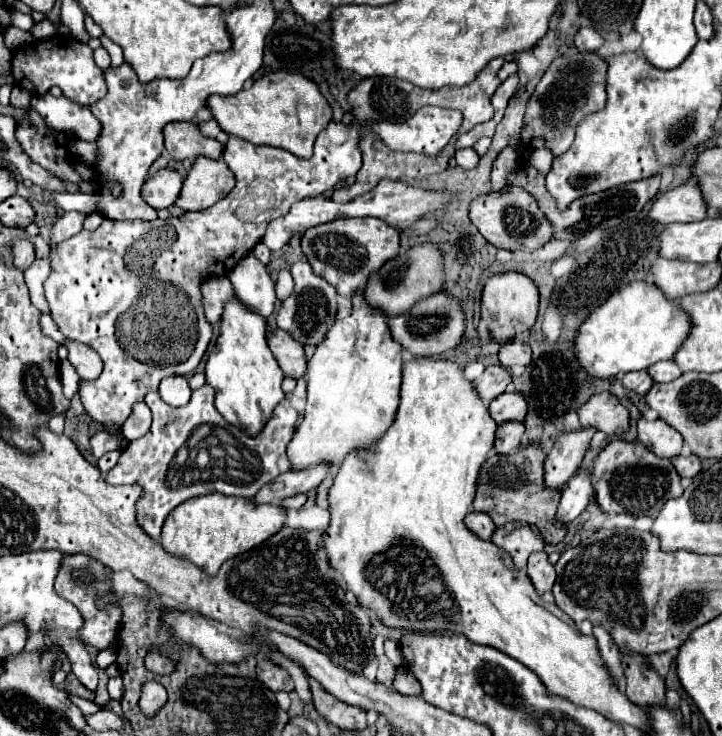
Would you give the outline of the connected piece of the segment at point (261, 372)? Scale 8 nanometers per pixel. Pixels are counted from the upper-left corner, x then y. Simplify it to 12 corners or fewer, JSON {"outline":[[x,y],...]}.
{"outline":[[233,297],[205,363],[217,411],[257,435],[285,399],[265,317]]}

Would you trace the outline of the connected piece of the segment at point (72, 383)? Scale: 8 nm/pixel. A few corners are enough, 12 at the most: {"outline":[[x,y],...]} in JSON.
{"outline":[[61,361],[59,375],[65,397],[79,393],[77,371],[69,361]]}

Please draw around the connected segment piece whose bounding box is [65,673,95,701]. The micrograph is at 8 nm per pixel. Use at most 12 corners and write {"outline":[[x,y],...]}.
{"outline":[[73,673],[65,681],[65,691],[93,701],[95,693],[85,689]]}

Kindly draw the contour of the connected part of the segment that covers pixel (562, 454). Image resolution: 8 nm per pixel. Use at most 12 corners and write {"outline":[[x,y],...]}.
{"outline":[[595,429],[561,433],[545,459],[545,487],[563,491]]}

